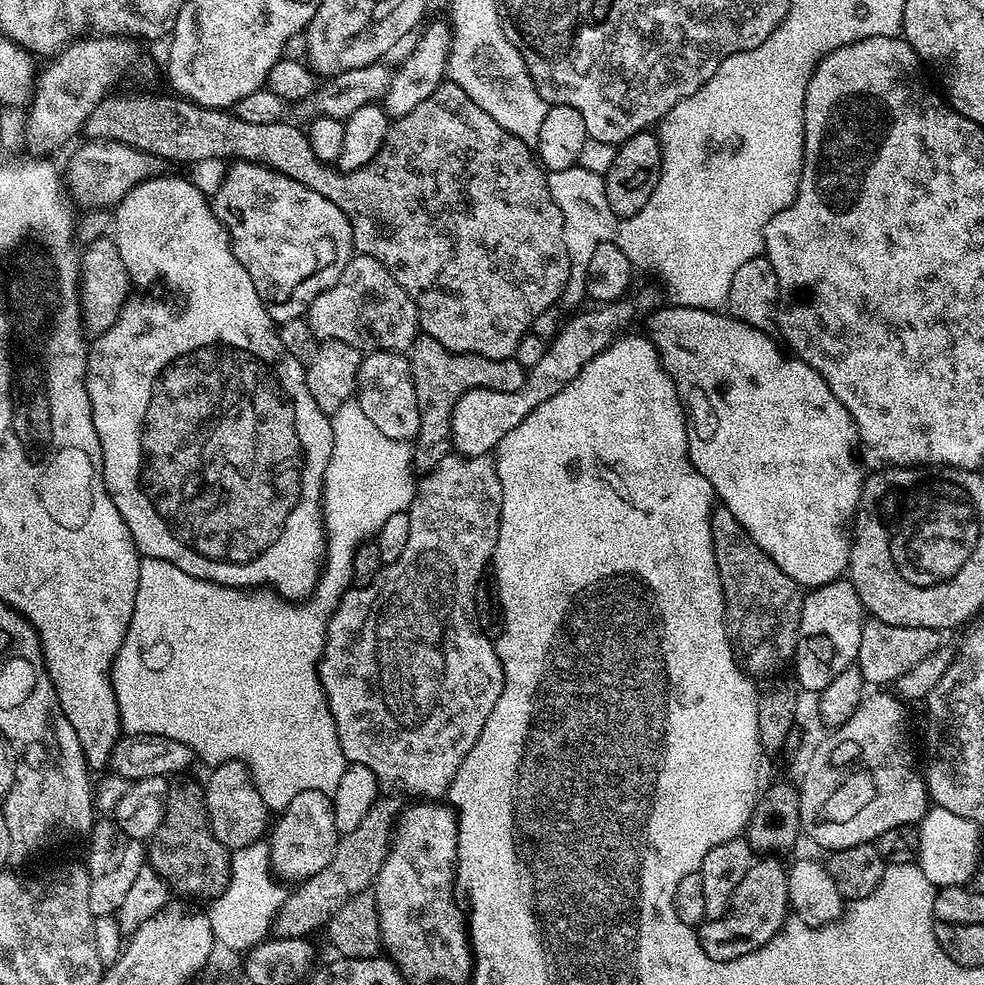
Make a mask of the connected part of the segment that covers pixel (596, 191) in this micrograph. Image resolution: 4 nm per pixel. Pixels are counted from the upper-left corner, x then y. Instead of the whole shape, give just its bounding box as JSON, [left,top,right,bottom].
[548,166,623,304]

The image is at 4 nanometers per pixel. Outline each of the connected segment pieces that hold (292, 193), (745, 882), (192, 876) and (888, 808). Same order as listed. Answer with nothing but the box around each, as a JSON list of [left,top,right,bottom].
[[211,160,354,325],[699,858,790,960],[146,774,232,902],[799,690,930,853]]

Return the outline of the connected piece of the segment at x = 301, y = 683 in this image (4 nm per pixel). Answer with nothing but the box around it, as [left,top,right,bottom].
[112,402,417,814]

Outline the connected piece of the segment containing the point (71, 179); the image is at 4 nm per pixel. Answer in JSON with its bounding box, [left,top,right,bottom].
[64,141,162,207]

